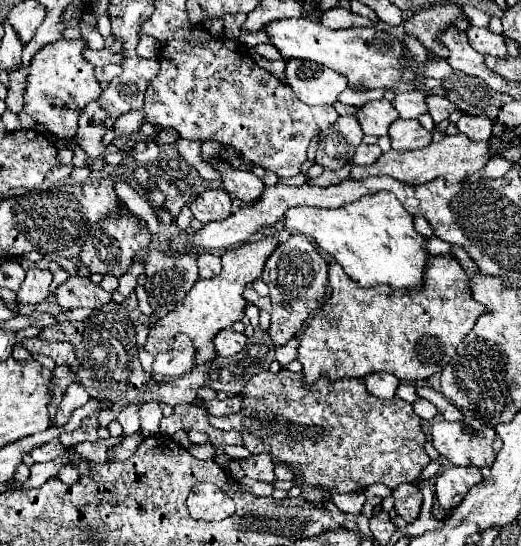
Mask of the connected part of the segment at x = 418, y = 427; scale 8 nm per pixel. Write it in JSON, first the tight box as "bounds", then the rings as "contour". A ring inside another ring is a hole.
{"bounds":[209,368,431,496],"contour":[[[283,368],[279,374],[261,372],[253,376],[241,392],[241,398],[243,410],[239,414],[229,414],[221,418],[209,416],[209,424],[223,432],[241,432],[247,450],[251,450],[253,454],[269,452],[275,462],[297,470],[303,478],[303,484],[311,488],[321,484],[331,492],[331,496],[361,492],[377,482],[395,490],[399,484],[413,482],[421,474],[421,470],[431,462],[423,448],[427,440],[425,422],[413,412],[413,406],[403,402],[401,398],[373,398],[371,394],[367,394],[365,386],[361,386],[361,380],[343,378],[333,382],[321,376],[313,384],[305,384],[301,372],[295,374]]]}

